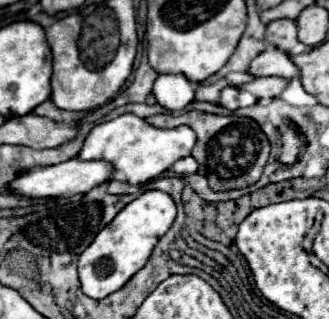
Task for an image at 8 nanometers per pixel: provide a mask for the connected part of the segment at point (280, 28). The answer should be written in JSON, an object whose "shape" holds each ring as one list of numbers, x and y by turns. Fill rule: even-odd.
{"shape":[[273,20,267,24,267,44,281,48,289,54,301,54,307,52,309,48,297,40,297,26,293,20]]}

